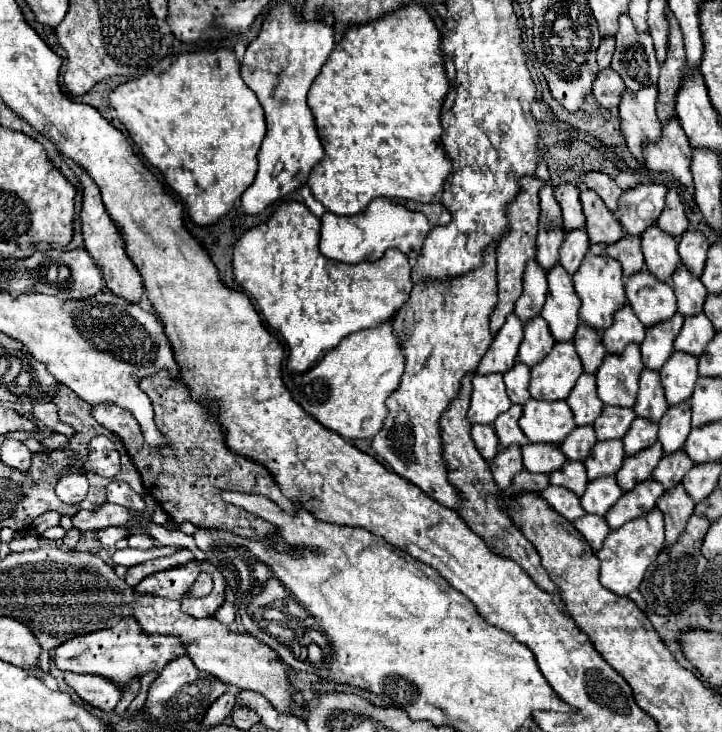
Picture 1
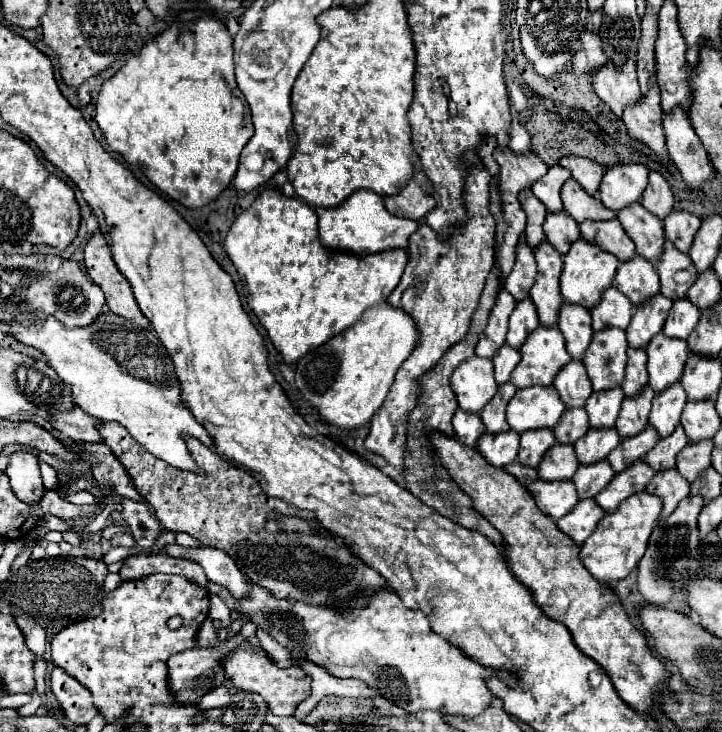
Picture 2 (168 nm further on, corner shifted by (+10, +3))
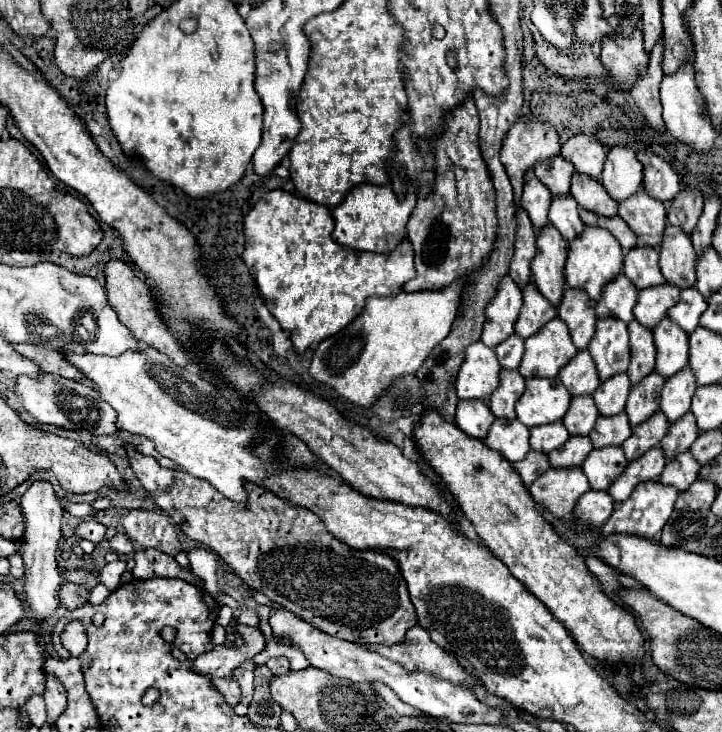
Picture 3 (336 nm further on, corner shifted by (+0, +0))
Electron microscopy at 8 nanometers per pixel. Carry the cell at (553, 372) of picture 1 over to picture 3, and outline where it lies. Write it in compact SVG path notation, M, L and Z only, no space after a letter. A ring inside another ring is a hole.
M555 318L525 340L525 354L519 372L525 378L555 378L575 352L577 348L567 332L567 324Z

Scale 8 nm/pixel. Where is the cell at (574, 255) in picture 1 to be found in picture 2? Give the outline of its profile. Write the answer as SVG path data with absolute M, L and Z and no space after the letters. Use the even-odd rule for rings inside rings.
M547 213L543 231L547 241L561 253L565 255L573 241L579 239L579 225L567 215L567 213Z

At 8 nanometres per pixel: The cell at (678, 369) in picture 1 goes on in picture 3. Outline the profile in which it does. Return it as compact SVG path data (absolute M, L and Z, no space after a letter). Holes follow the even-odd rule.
M663 318L661 324L653 328L655 348L657 348L657 364L655 370L665 378L671 378L679 370L687 366L689 360L689 338L679 324L671 318Z

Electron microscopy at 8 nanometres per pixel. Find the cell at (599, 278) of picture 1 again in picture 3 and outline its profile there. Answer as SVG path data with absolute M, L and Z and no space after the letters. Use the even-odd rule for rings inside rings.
M585 226L585 230L577 236L577 240L569 242L567 262L565 262L565 282L569 286L583 288L593 300L599 300L603 286L611 282L623 268L623 250L615 236L603 228Z

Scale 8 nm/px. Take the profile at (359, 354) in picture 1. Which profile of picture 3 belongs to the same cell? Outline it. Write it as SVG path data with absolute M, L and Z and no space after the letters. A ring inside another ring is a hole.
M457 278L451 288L423 292L401 290L397 296L369 298L363 312L343 332L329 336L317 346L311 376L335 388L349 402L369 408L397 378L415 374L429 352L449 334L463 286L463 278Z

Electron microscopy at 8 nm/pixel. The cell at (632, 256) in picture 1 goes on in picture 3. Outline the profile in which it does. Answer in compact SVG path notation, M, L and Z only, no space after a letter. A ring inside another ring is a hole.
M579 208L579 216L581 216L581 220L583 220L587 226L599 226L599 228L609 230L609 232L619 240L619 244L621 244L621 248L623 248L625 252L631 250L631 248L637 244L637 236L635 236L633 230L625 224L625 220L619 218L619 216L611 216L611 218L607 218L607 216L597 216L595 212L587 212L585 208Z

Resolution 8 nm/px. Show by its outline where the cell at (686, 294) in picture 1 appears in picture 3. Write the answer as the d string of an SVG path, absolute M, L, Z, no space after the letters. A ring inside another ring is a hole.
M667 226L661 240L661 274L667 282L679 288L691 288L695 284L695 260L697 254L689 236L675 226Z

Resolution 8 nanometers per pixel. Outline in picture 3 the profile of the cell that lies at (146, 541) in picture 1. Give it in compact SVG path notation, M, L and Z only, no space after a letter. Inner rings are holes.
M123 532L115 534L115 536L109 540L109 546L111 546L111 550L113 550L113 552L123 554L123 556L127 556L127 554L131 554L131 552L133 552L133 544L131 544L131 540L129 540Z

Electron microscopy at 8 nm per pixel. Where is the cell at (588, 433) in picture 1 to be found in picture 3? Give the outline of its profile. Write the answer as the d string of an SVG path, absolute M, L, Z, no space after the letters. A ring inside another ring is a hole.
M573 396L567 416L563 418L563 424L573 436L575 434L587 436L597 418L599 418L599 412L593 404L593 396Z

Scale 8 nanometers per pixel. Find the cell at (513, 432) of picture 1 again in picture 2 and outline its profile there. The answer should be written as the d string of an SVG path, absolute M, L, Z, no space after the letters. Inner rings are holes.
M503 385L497 391L497 397L493 397L493 401L489 401L489 405L481 411L481 419L487 427L487 433L503 433L509 429L509 423L505 419L505 407L509 403L509 399L515 395L515 387L513 385Z

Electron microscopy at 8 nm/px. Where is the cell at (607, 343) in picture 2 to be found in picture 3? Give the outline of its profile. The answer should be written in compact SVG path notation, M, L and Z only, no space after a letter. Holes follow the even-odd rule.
M599 318L587 350L597 364L601 380L627 372L629 366L627 324L615 318Z

